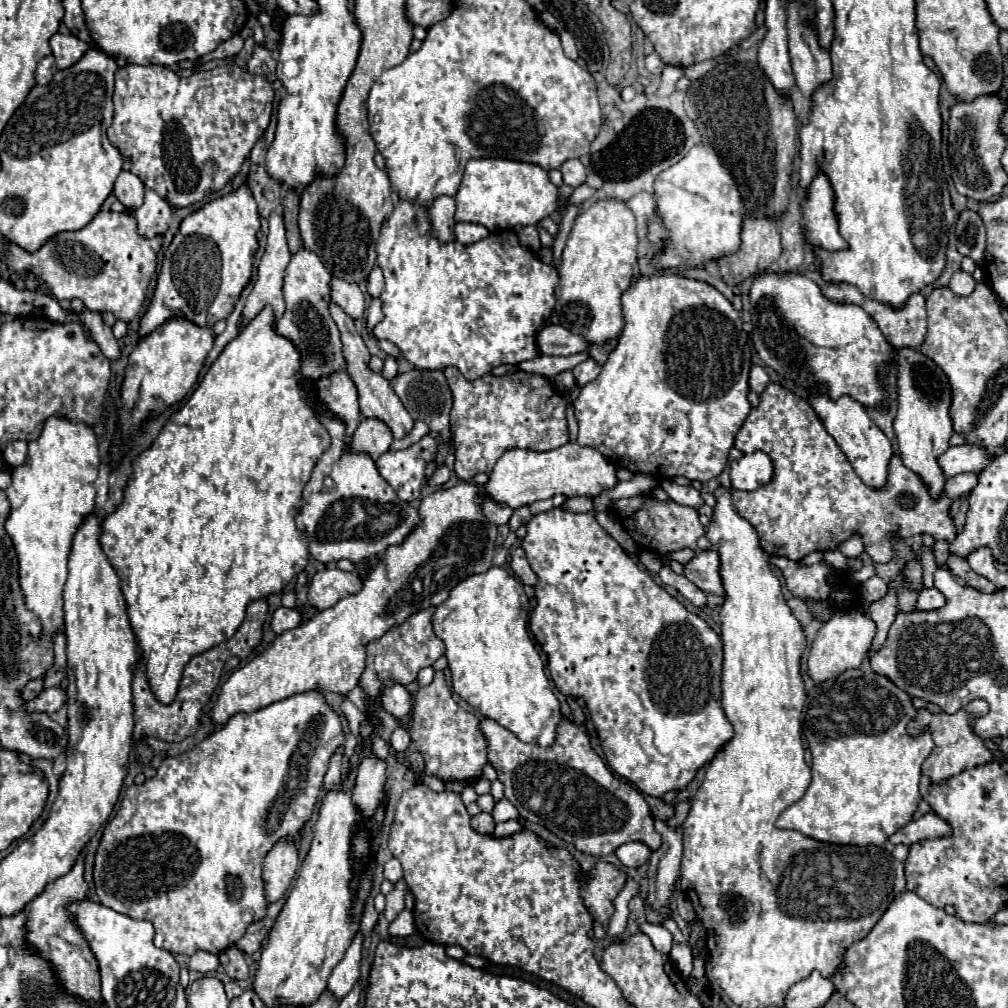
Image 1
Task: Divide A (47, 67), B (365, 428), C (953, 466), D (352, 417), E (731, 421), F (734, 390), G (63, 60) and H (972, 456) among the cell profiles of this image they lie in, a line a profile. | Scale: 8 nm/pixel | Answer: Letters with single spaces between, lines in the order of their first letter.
A
B
C H
D
E F
G

